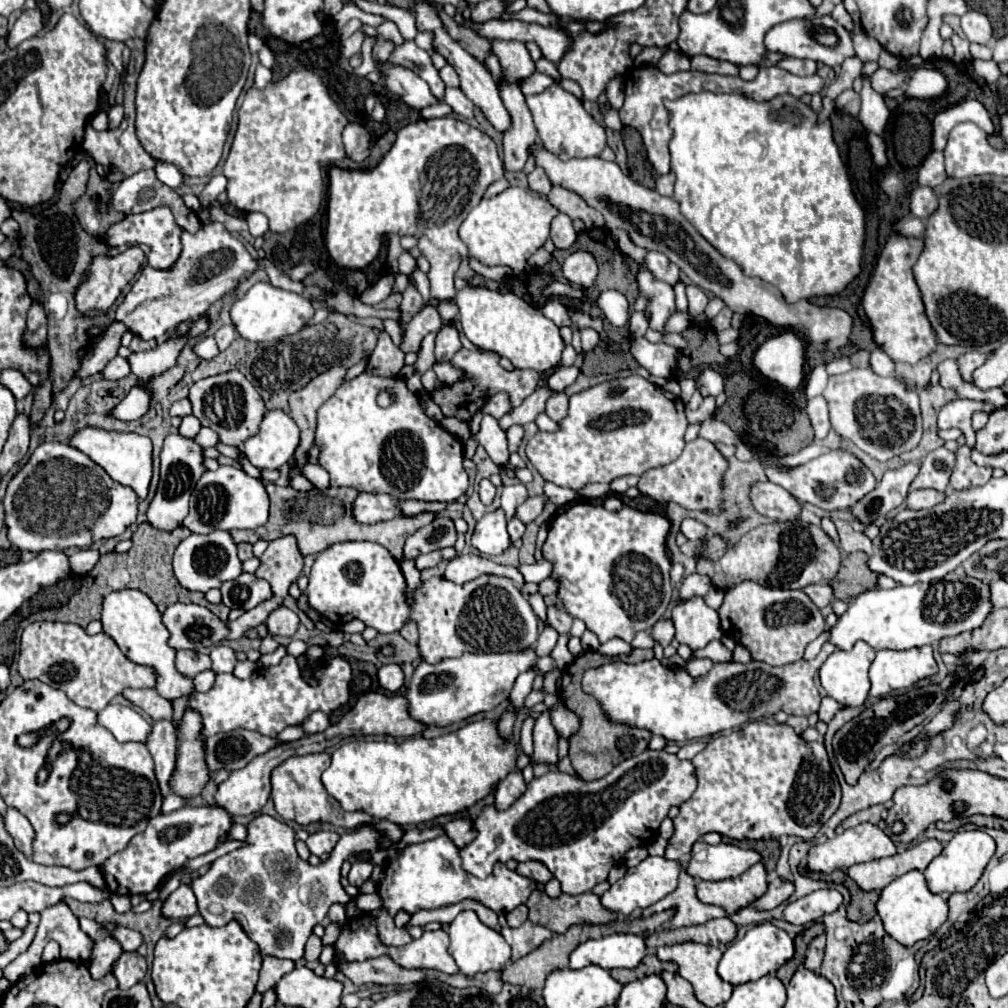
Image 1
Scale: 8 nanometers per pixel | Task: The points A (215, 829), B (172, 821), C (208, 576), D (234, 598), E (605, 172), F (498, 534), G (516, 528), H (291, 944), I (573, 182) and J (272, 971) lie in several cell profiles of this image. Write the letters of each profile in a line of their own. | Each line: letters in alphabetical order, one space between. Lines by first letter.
A B
C
D
E I
F
G
H
J

